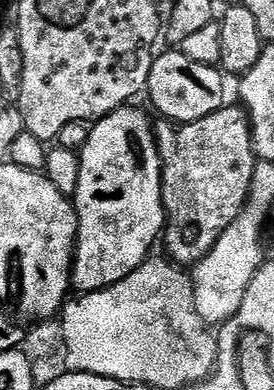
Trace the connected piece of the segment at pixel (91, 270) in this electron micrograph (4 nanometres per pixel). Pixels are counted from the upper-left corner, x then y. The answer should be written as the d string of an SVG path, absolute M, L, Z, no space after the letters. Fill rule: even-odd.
M125 106L114 110L108 116L95 121L91 125L88 137L84 143L84 147L80 149L78 155L80 157L80 173L78 174L78 190L74 197L74 207L76 209L76 254L72 262L72 283L71 287L77 293L101 292L104 288L114 286L118 282L122 282L130 274L134 274L134 270L138 270L149 259L151 250L155 244L161 239L164 225L164 203L162 202L162 174L160 173L160 155L158 154L158 146L156 145L156 130L153 121L148 121L148 116L140 108L132 108L136 106Z

